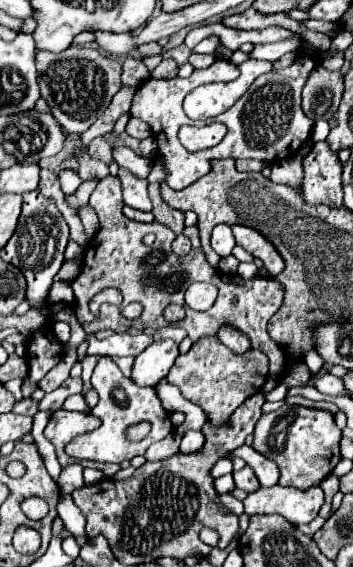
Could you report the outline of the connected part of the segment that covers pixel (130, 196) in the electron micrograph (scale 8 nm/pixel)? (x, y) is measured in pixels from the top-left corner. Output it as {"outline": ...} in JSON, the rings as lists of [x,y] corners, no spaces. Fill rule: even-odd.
{"outline":[[[118,170],[118,178],[122,182],[122,192],[124,192],[124,204],[136,210],[152,210],[152,202],[148,198],[148,180],[140,180],[134,174],[126,170]]]}

